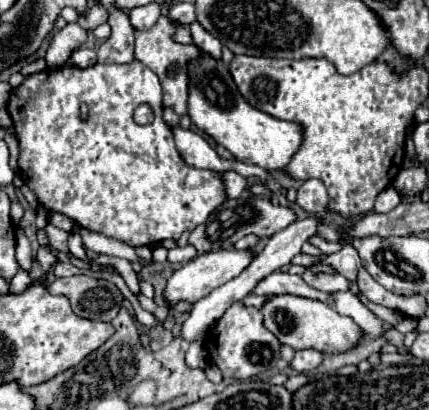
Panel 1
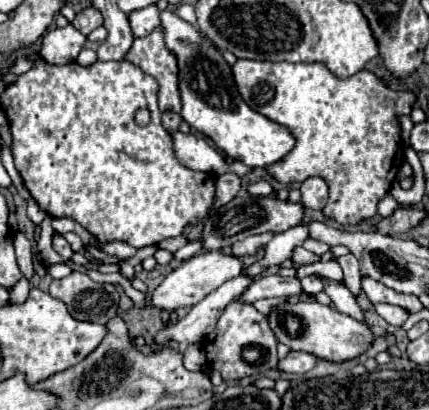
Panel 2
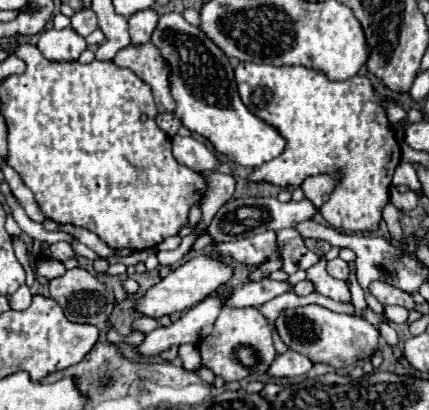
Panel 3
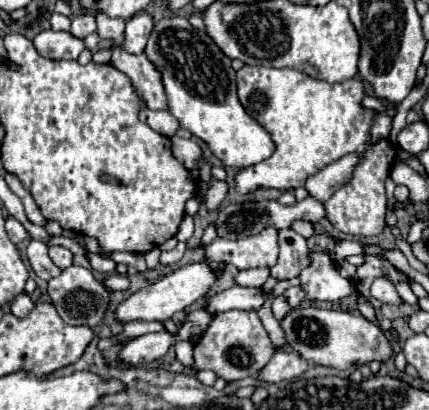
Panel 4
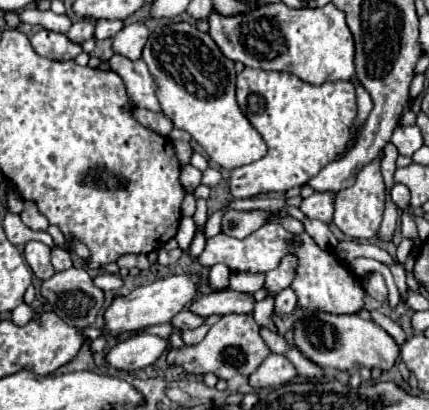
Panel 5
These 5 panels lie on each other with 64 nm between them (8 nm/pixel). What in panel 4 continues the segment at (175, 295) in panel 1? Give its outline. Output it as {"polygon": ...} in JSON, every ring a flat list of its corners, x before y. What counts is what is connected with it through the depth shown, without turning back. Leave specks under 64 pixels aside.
{"polygon":[[206,260,182,266,182,268,174,270,172,274,164,276,162,280,134,292,124,304,118,306,116,318,122,322,130,322,130,320,158,320,158,322,162,322,166,318,170,318,172,314,182,312,188,306,192,306,194,302,198,302,200,298,204,298,216,282,218,282,218,274]]}

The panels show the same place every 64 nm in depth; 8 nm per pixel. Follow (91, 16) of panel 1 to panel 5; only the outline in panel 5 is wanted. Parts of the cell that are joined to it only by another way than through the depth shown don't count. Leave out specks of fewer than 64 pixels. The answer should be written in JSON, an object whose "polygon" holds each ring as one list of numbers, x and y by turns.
{"polygon":[[82,18,82,20,76,20,74,24,72,24,72,28,68,30,68,34,66,34,72,42,78,42,78,44,82,44,84,40,88,40,88,38,92,38,94,36,94,22,90,20,90,18]]}

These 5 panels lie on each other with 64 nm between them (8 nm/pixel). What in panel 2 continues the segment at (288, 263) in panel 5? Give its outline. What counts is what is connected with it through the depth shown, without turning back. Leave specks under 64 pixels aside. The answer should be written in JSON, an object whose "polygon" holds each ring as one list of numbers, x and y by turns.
{"polygon":[[300,246,300,248,294,250,292,260,294,260,294,268,298,268,298,266,302,266,302,264,312,264,312,262,316,262,318,256,314,256,312,252,308,252,308,250,304,250,304,248]]}

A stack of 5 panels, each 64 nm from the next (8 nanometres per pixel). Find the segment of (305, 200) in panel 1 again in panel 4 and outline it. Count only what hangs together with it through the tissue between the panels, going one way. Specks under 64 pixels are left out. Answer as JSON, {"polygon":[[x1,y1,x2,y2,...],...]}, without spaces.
{"polygon":[[350,154,340,158,338,162,326,166,324,170,320,170,318,174,310,176,304,184,304,188,308,190,308,194,320,202,326,202,338,188,342,188,352,174,352,168,356,166,358,156]]}

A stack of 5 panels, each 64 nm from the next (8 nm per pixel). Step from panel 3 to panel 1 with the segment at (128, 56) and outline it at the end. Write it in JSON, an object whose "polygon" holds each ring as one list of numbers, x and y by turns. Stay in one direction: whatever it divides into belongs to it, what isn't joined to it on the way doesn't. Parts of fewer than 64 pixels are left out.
{"polygon":[[160,16,158,22,140,32,136,30,136,60,140,60,144,66,148,66,156,76,160,78,162,90,164,90,164,106,170,106,178,116,188,112,188,62,204,56,204,52,196,44,176,44,172,40,176,32,174,22,168,16]]}

